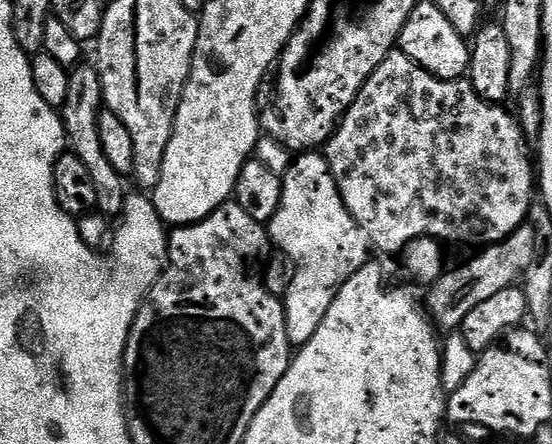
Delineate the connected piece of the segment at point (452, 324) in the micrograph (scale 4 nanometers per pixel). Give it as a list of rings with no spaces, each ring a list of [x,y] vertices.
[[[529,226],[516,228],[512,236],[502,240],[499,244],[491,244],[480,249],[478,256],[470,258],[466,264],[453,268],[442,274],[434,281],[429,292],[429,304],[427,312],[435,321],[436,327],[441,330],[460,329],[463,318],[479,302],[487,302],[487,298],[499,294],[499,290],[507,290],[514,287],[522,279],[526,269],[526,261],[529,261],[530,245],[534,235]]]

